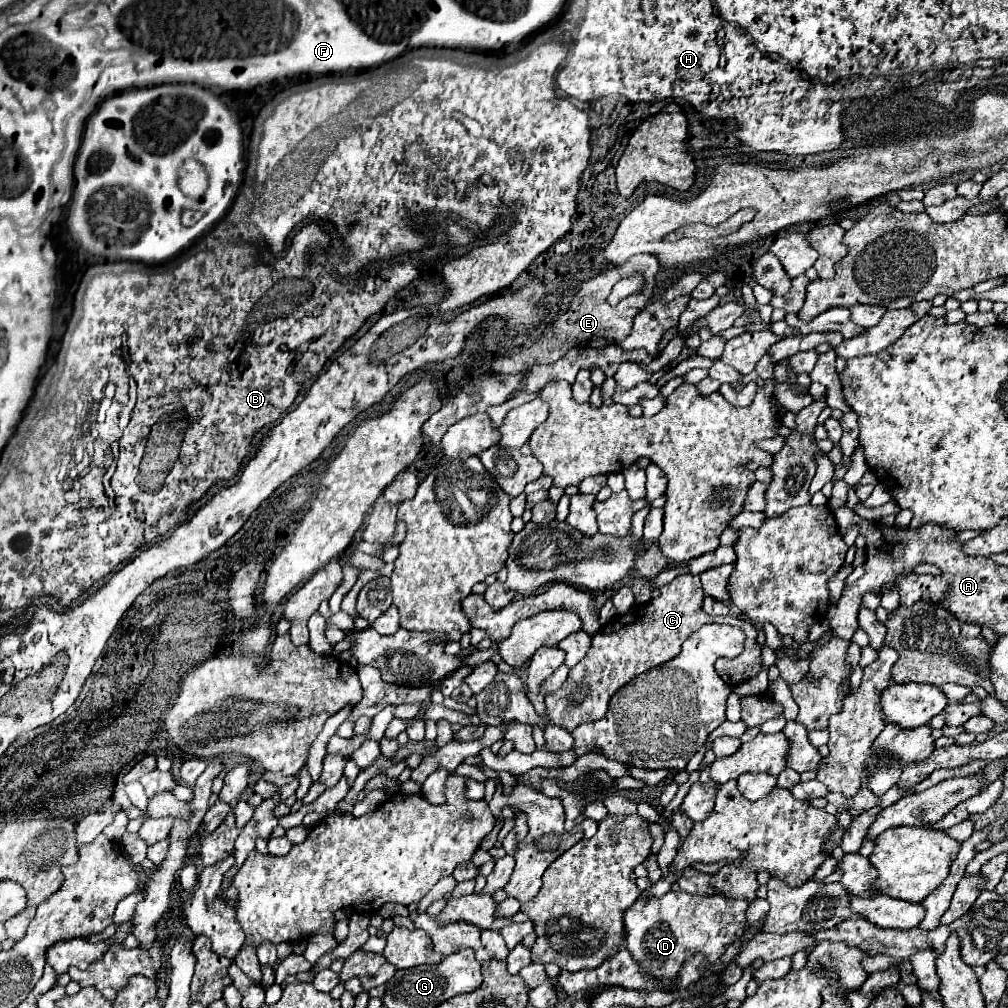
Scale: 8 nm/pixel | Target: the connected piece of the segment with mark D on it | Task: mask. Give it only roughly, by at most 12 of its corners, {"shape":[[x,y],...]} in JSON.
{"shape":[[669,892],[623,914],[627,950],[661,988],[745,932],[747,902]]}

